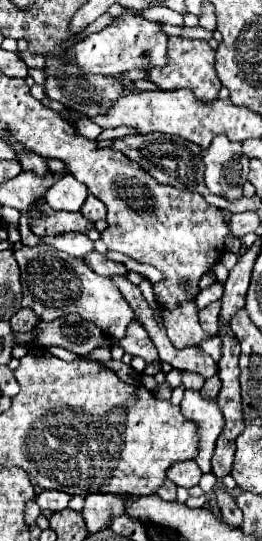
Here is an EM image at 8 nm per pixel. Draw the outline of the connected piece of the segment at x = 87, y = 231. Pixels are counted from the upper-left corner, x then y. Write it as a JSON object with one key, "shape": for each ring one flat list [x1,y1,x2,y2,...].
{"shape":[[47,202,41,206,41,218,31,226,37,236,55,236,67,232,81,232,91,240,99,240,99,230,81,212,57,212]]}

